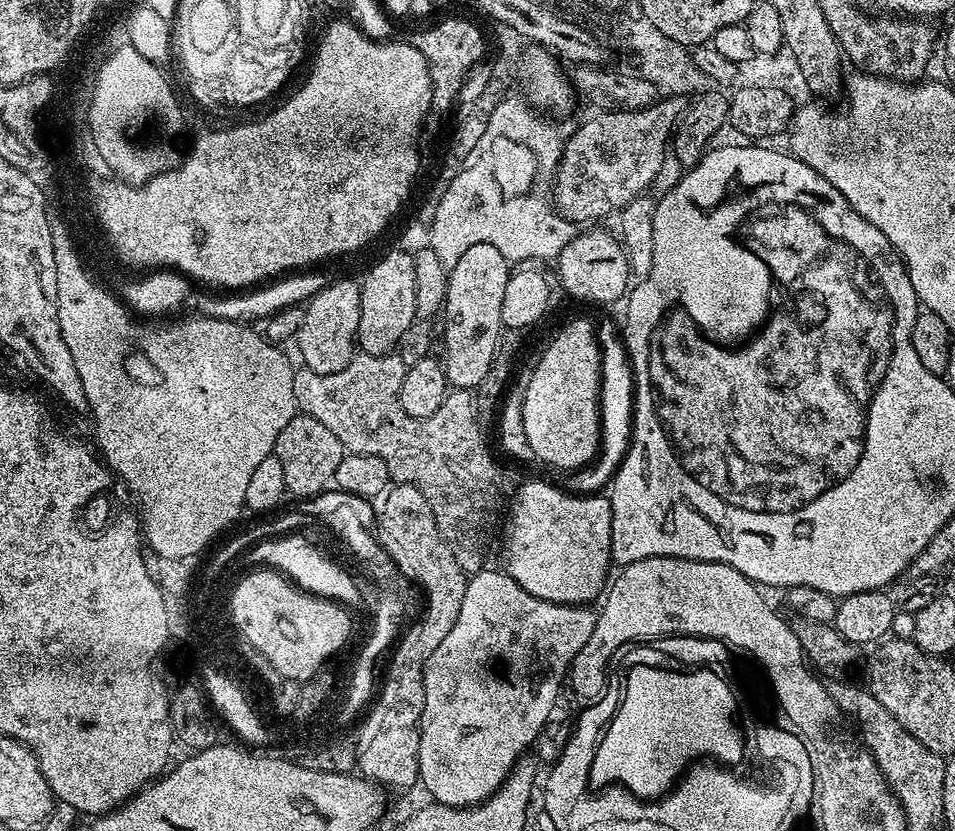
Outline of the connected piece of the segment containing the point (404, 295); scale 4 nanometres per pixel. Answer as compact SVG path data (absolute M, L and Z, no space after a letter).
M392 250L388 252L368 273L360 284L362 294L362 314L358 314L358 334L356 342L359 351L365 356L387 356L395 353L400 346L402 334L410 330L412 323L417 320L414 306L414 262L413 253Z

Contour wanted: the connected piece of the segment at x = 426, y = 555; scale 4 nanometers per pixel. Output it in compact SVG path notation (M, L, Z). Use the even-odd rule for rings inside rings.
M393 483L379 504L380 513L376 512L374 516L376 536L404 577L428 595L428 636L446 638L450 626L457 621L457 608L462 607L460 599L468 576L462 566L458 566L450 546L442 538L432 504L418 486Z

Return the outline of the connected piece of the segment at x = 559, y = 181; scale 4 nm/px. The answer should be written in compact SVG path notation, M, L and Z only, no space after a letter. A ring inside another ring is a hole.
M669 100L668 103L656 102L651 104L649 108L643 108L640 112L614 112L611 110L601 111L600 116L592 116L572 137L567 137L567 140L563 143L562 151L560 154L560 163L555 169L554 175L556 175L556 185L552 188L552 196L550 195L551 203L554 205L557 212L564 217L565 220L572 221L573 225L584 226L587 220L596 220L592 222L600 222L603 216L608 216L611 214L619 213L620 209L625 208L630 201L639 196L645 195L653 187L651 183L651 178L653 172L656 172L660 164L661 148L664 145L664 136L666 131L668 131L669 121L675 119L676 112L680 111L680 101L679 100Z

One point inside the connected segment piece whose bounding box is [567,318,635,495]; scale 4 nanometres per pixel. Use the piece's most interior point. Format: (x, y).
(617, 387)

